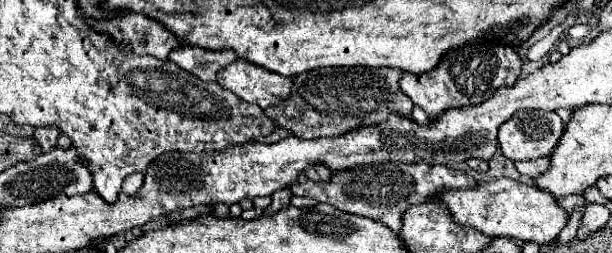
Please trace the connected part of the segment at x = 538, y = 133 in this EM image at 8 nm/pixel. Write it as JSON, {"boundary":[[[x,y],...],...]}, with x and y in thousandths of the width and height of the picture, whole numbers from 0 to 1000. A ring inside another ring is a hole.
{"boundary":[[[848,435],[835,458],[835,474],[815,498],[815,569],[822,617],[845,640],[845,632],[874,632],[884,617],[897,617],[910,577],[920,530],[920,474],[907,443],[891,435]]]}

